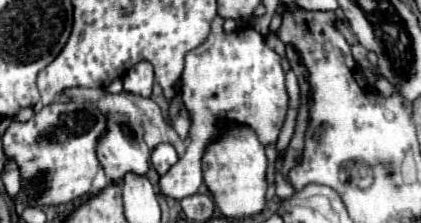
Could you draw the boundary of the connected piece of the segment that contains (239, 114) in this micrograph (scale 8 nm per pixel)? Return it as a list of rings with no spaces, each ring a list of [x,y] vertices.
[[[220,16],[212,22],[210,38],[186,56],[186,66],[182,72],[182,100],[192,116],[190,126],[190,146],[186,154],[158,180],[160,192],[168,198],[182,200],[198,192],[202,184],[202,154],[220,132],[224,120],[248,124],[258,134],[258,140],[268,146],[278,140],[282,130],[286,110],[288,110],[288,92],[284,86],[284,72],[280,58],[274,50],[268,48],[264,36],[252,26],[236,28],[230,34],[222,30],[224,20]]]

